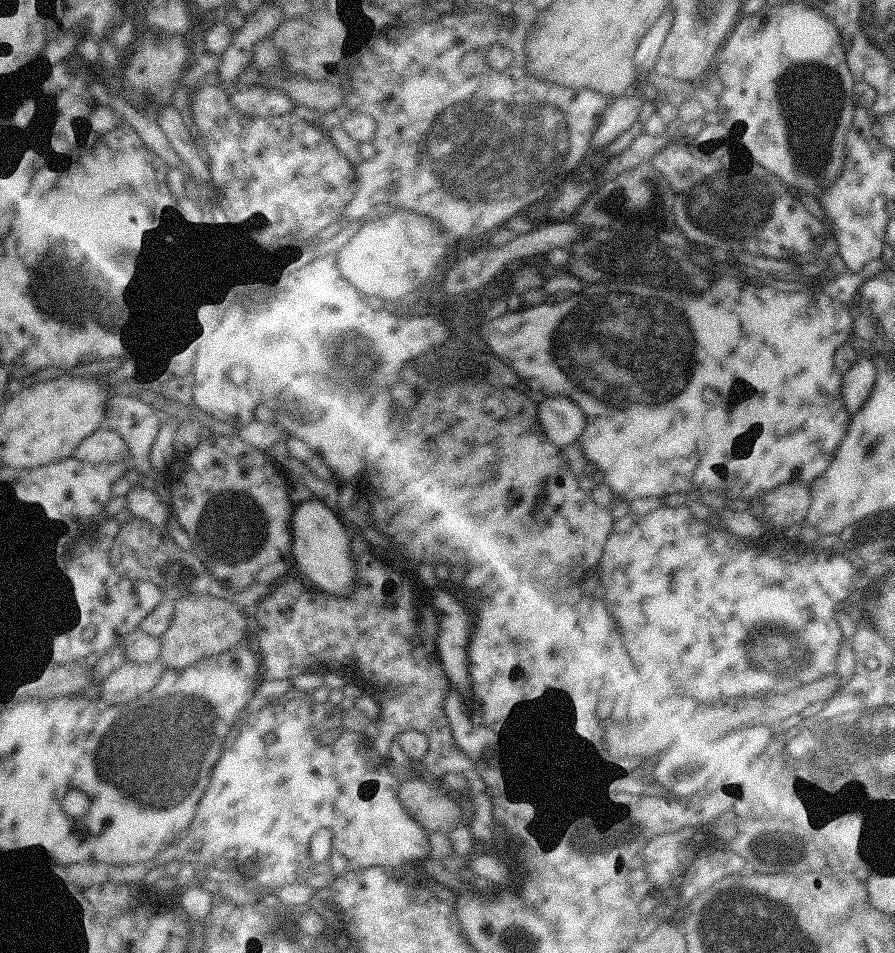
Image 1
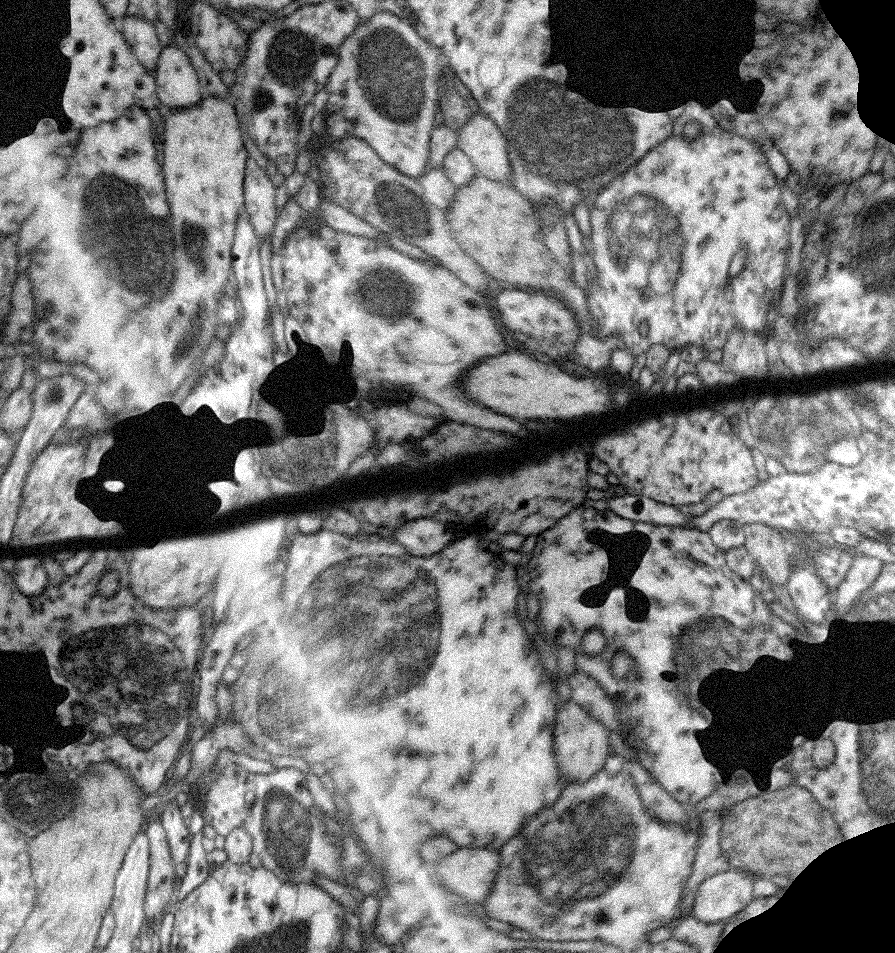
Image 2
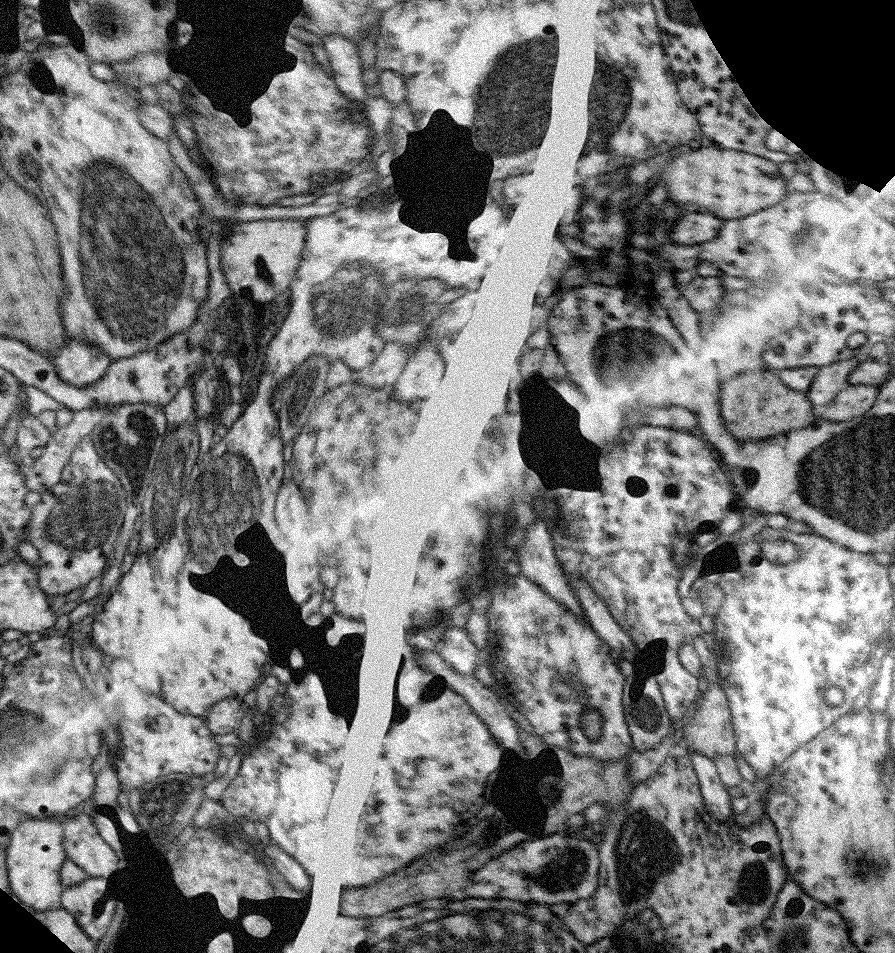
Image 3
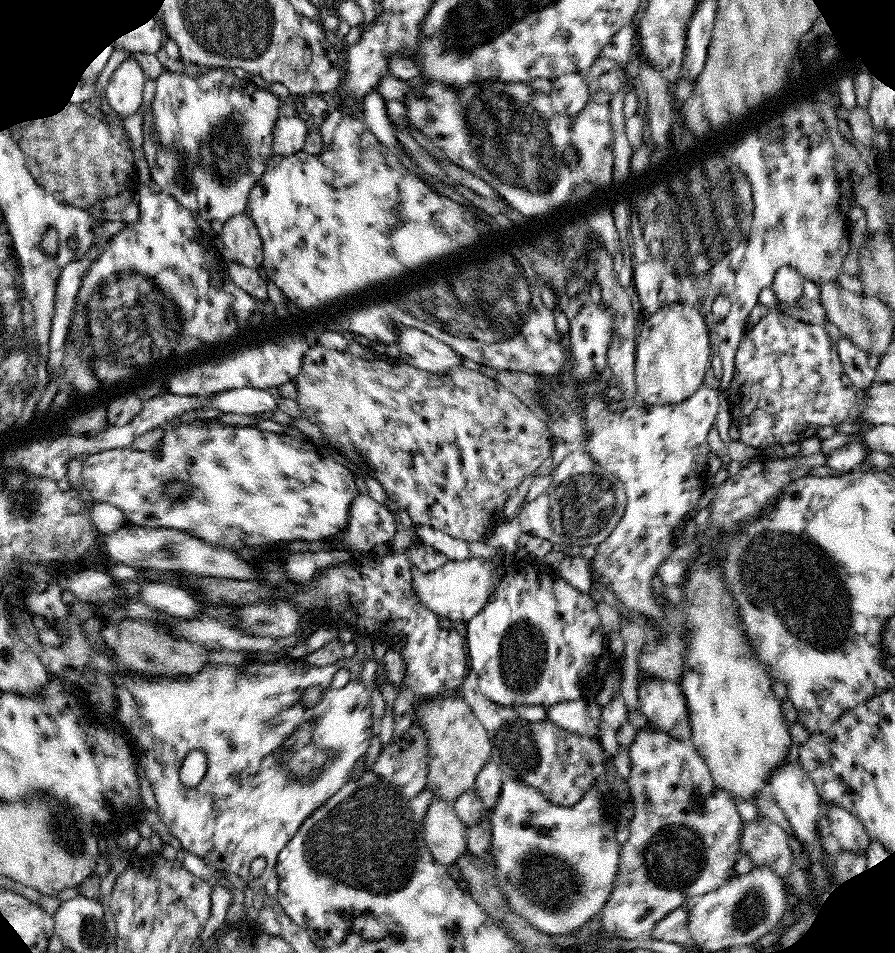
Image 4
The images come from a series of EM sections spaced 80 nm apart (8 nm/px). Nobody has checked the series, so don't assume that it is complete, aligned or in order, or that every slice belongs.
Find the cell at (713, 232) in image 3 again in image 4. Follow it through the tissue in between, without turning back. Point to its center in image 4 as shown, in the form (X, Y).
(662, 704)

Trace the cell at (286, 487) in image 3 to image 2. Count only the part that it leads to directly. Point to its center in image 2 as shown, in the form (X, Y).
(423, 536)

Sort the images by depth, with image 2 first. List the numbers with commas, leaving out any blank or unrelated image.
2, 4, 1, 3

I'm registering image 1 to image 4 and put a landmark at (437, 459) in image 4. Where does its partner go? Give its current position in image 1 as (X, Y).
(476, 512)

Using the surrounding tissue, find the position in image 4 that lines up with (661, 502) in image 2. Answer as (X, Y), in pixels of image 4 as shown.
(208, 415)

